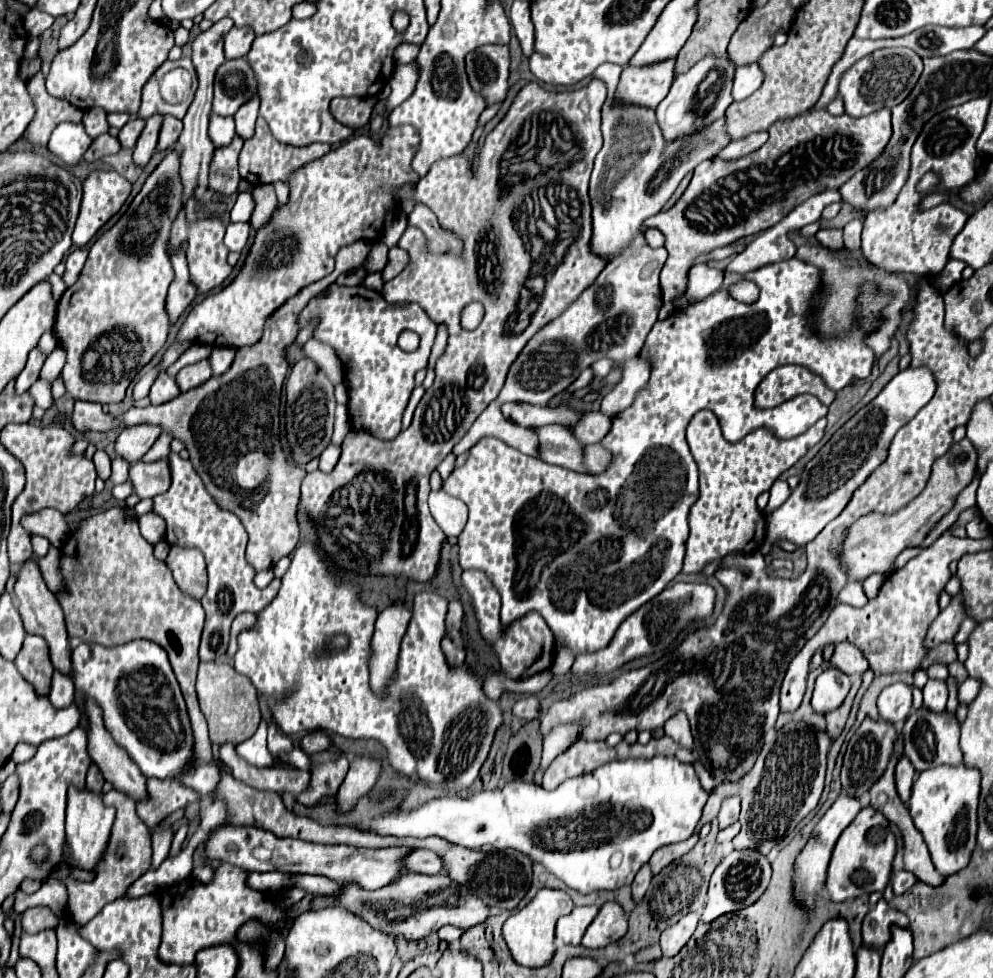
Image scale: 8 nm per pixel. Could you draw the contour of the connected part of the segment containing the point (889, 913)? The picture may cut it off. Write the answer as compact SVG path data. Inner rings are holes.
M880 898L878 904L866 914L866 918L862 922L864 944L874 946L874 948L882 948L890 940L890 926L892 924L908 926L910 922L900 910L890 908L890 904L884 898Z

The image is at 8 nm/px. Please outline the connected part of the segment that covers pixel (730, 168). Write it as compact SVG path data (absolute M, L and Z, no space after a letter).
M882 108L864 118L852 118L848 114L830 116L826 110L818 110L818 112L808 110L806 114L798 114L790 120L776 122L768 130L770 132L768 142L746 158L740 158L734 162L712 158L712 160L698 164L694 170L692 182L682 194L682 198L670 210L658 212L656 216L644 222L644 228L656 226L666 236L668 258L660 272L662 301L672 302L674 305L676 300L686 298L684 294L688 290L688 270L698 256L714 248L728 246L742 236L758 234L762 230L772 228L786 216L786 212L790 212L798 204L798 200L810 198L812 194L826 190L826 188L838 190L858 170L866 168L888 146L888 138L892 134L890 118L892 118L892 112L888 108Z

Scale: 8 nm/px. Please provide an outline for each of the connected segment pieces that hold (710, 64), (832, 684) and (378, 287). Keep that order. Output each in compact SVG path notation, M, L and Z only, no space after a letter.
M706 56L692 70L674 78L668 96L656 106L656 120L666 144L684 138L688 134L696 134L700 128L706 128L724 116L724 110L732 104L730 90L732 90L734 70L736 68L728 62L726 56L724 58Z
M830 666L816 678L816 686L812 694L814 712L828 714L830 710L838 708L844 702L848 690L850 690L850 676Z
M382 272L370 273L364 279L363 285L371 290L381 292L384 282L382 280Z

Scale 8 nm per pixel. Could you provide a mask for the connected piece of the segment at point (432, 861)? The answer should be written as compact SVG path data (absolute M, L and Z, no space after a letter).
M410 850L406 858L402 858L402 870L404 872L418 872L418 874L436 874L442 870L442 860L430 852L430 850Z

